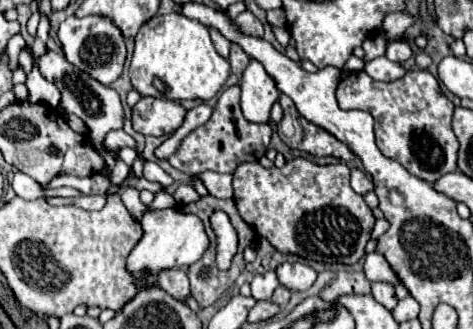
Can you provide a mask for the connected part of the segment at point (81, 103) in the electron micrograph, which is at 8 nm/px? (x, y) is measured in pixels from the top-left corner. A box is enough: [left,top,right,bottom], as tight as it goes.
[37,50,125,176]

